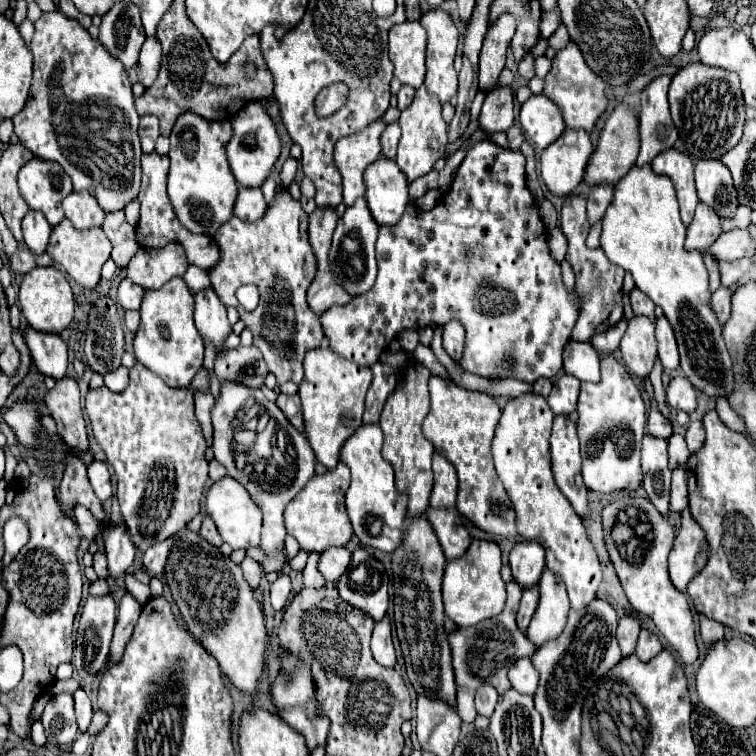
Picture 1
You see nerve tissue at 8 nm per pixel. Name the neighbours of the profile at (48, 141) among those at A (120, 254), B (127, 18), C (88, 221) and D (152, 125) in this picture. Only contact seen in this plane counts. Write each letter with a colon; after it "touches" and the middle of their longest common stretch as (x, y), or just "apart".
A: touches (114, 211)
B: touches (112, 55)
C: touches (94, 197)
D: touches (137, 128)

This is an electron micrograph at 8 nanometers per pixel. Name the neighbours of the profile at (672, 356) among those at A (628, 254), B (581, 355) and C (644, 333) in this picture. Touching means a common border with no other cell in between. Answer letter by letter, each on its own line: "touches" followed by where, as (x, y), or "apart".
A: touches (675, 339)
B: apart
C: touches (656, 339)

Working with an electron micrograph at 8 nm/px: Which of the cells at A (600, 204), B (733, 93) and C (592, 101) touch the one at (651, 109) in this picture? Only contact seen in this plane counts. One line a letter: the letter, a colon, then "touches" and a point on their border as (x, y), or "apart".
A: apart
B: touches (669, 108)
C: apart

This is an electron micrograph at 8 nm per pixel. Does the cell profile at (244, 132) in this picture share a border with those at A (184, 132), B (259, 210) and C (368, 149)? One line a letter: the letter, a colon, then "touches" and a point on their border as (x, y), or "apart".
A: touches (226, 155)
B: touches (250, 187)
C: apart

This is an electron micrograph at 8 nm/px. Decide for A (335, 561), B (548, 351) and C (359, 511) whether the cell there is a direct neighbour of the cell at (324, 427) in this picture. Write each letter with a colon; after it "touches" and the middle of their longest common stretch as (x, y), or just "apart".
A: apart
B: touches (348, 358)
C: touches (346, 439)

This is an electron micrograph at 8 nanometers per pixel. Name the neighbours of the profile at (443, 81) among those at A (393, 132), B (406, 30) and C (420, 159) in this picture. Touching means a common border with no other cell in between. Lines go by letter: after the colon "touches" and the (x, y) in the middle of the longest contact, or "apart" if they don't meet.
A: apart
B: touches (425, 49)
C: touches (432, 94)

